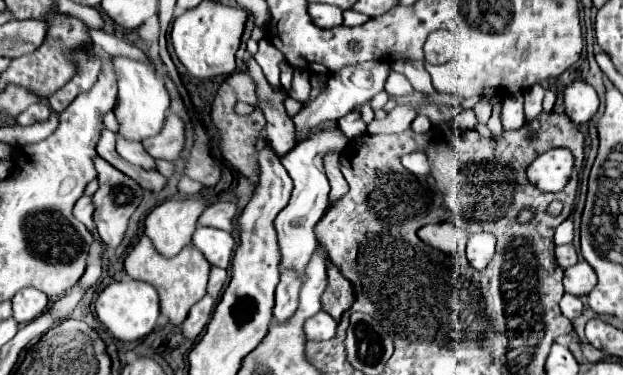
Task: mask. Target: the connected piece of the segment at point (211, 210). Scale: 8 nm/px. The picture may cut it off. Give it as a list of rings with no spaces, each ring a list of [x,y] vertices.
[[[214,202],[210,204],[202,216],[198,218],[198,224],[200,226],[212,226],[212,228],[220,228],[220,230],[226,230],[226,232],[232,232],[234,226],[232,226],[232,220],[236,216],[236,206],[232,202]]]

